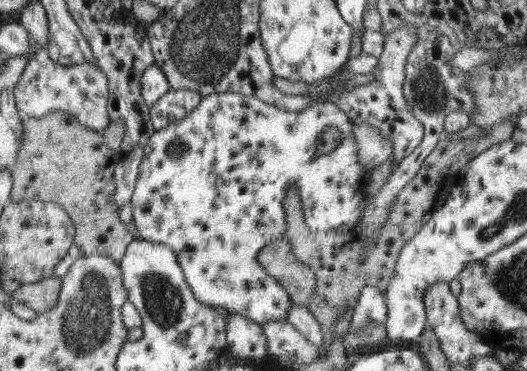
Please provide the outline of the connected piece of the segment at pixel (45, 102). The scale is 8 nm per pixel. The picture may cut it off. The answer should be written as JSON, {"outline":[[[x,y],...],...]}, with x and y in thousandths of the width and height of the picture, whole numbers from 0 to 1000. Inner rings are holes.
{"outline":[[[72,129],[51,173],[30,232],[30,283],[44,313],[83,315],[102,299],[139,307],[157,337],[195,356],[213,329],[207,318],[207,218],[192,186],[171,167],[121,178],[93,154],[93,137]]]}

